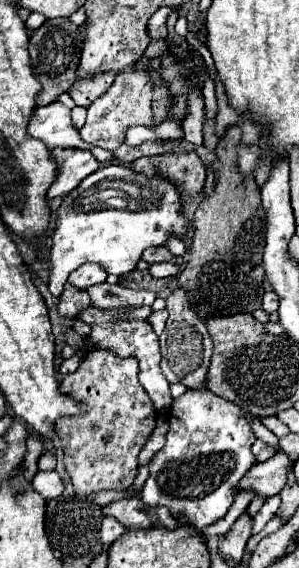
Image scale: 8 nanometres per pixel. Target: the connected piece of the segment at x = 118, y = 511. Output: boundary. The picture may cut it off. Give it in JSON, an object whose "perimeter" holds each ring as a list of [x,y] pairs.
{"perimeter":[[[138,496],[124,498],[118,502],[110,502],[102,508],[104,516],[114,516],[120,520],[126,528],[140,528],[140,526],[152,526],[162,524],[166,528],[176,528],[176,520],[166,512],[164,508],[146,508]]]}

